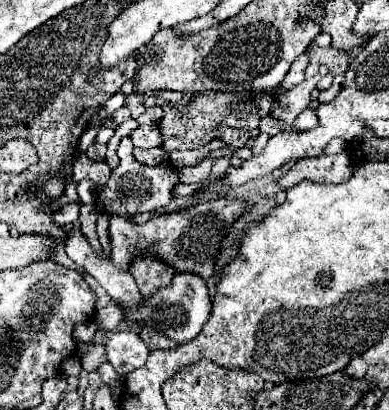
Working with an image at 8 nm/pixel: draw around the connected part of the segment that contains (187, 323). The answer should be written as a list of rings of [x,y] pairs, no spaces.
[[[176,273],[172,285],[158,289],[152,297],[142,297],[140,309],[132,309],[132,313],[124,313],[124,323],[128,327],[152,325],[152,329],[156,329],[160,335],[182,345],[192,341],[202,331],[202,327],[210,317],[210,311],[212,311],[212,301],[204,279],[192,273]]]

